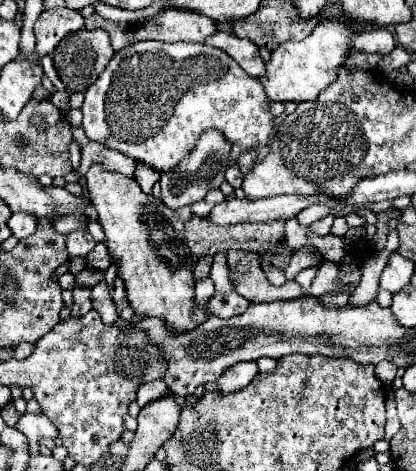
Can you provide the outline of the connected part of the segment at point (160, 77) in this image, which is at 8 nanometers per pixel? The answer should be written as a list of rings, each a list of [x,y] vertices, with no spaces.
[[[139,41],[113,55],[99,79],[85,91],[83,129],[91,141],[115,149],[135,161],[153,167],[159,173],[171,171],[193,151],[197,139],[207,129],[217,129],[233,145],[229,165],[237,165],[241,153],[269,143],[273,115],[263,85],[247,75],[225,51],[205,43],[161,43]]]

